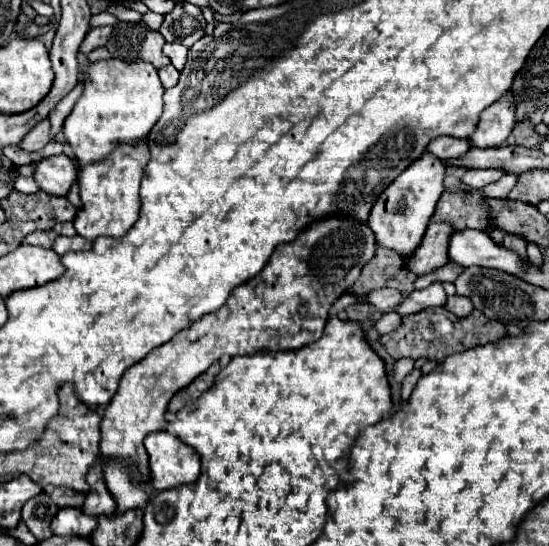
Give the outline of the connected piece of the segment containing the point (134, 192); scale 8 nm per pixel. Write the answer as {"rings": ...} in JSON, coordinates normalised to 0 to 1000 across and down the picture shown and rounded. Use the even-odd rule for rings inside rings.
{"rings":[[[259,251],[244,266],[215,266],[193,291],[179,299],[160,299],[146,310],[142,339],[146,339],[146,364],[153,383],[142,386],[135,401],[135,416],[146,434],[171,441],[175,434],[222,434],[251,401],[255,386],[255,328],[259,310],[273,291],[270,277],[270,251]]]}

